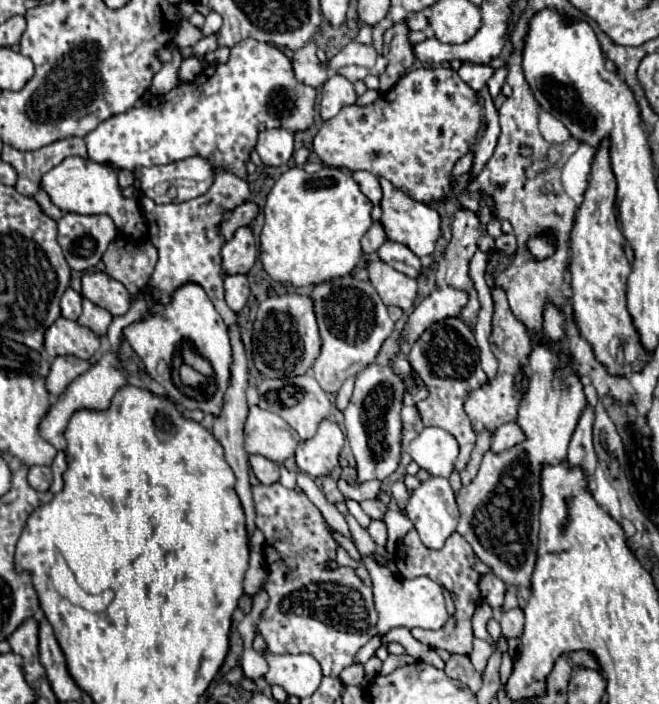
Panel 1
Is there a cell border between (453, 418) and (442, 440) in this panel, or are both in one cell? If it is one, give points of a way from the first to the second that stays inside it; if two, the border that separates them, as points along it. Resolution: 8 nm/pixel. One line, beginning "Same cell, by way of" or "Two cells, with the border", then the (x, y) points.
Two cells, with the border (425, 427), (441, 427), (456, 437), (459, 443), (459, 457), (455, 464), (455, 470)

